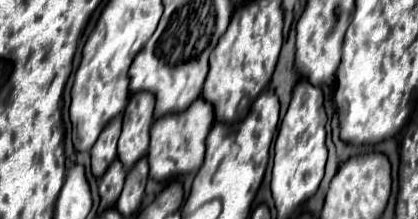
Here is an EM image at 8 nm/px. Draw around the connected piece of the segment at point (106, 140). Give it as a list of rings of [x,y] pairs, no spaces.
[[[122,116],[114,118],[104,128],[104,134],[100,134],[100,138],[96,140],[96,146],[92,146],[92,150],[90,150],[92,174],[96,176],[96,180],[100,180],[104,176],[104,172],[108,170],[108,166],[116,160],[116,142],[120,136],[120,128],[122,128]]]

